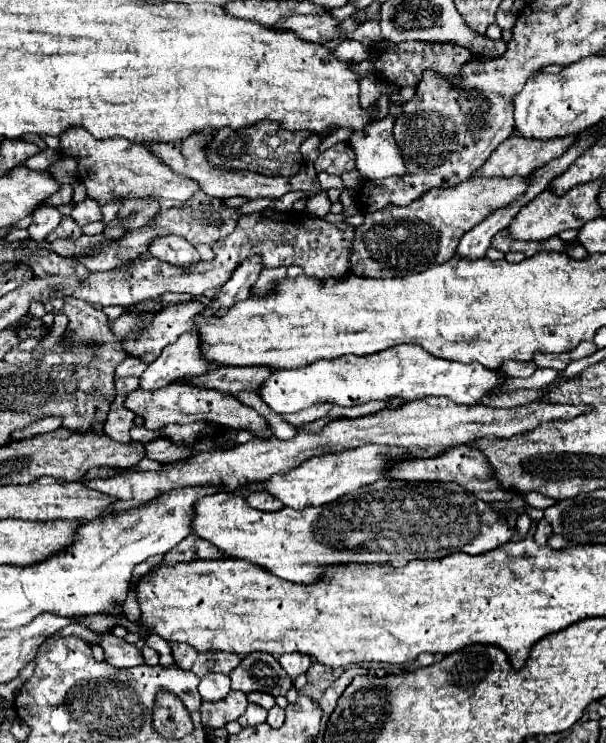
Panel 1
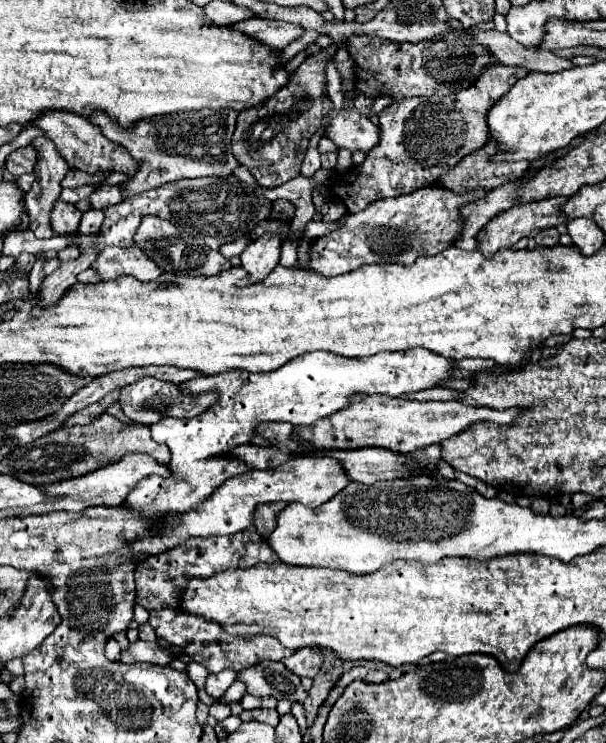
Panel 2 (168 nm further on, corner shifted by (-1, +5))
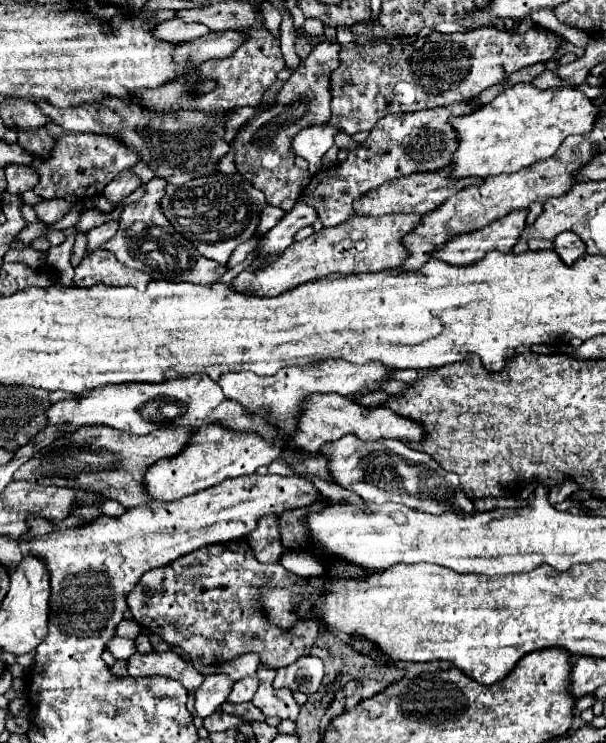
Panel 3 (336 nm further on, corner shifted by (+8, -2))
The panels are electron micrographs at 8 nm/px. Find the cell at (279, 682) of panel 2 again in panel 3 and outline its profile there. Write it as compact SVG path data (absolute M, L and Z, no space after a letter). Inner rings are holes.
M264 670L264 672L258 672L258 674L260 674L260 686L258 686L258 690L256 690L254 698L252 698L252 704L256 708L260 708L266 716L278 716L278 718L296 720L300 706L296 704L292 692L272 686L274 672Z

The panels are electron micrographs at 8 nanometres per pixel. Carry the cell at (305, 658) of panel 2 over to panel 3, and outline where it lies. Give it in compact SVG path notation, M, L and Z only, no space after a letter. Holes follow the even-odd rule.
M304 656L298 658L294 664L276 670L274 686L276 688L288 688L288 690L300 690L304 694L312 694L318 690L320 680L324 676L324 664L316 656Z

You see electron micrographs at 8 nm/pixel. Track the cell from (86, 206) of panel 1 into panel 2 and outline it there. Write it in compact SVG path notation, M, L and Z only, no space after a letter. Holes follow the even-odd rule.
M101 185L89 199L91 199L93 209L105 209L109 205L121 203L125 197L121 195L121 187L119 185Z

